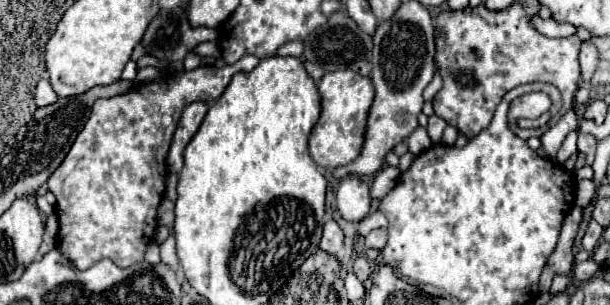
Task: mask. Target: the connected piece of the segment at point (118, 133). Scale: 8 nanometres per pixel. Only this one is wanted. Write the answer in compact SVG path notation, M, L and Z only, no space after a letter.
M246 55L238 63L224 65L222 69L200 65L194 71L184 71L176 77L144 83L124 95L96 99L90 119L78 133L60 167L48 179L48 187L56 195L56 215L60 221L58 249L70 263L74 263L76 269L84 271L104 257L112 259L122 269L144 261L144 249L156 233L156 209L164 197L164 177L168 173L166 155L184 107L194 101L212 105L224 93L232 75L238 71L252 71L256 65L258 59L254 55Z

